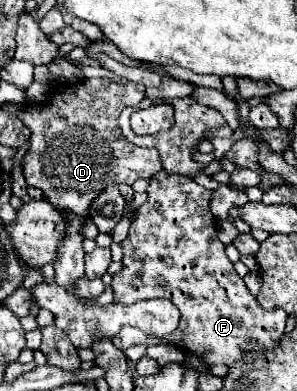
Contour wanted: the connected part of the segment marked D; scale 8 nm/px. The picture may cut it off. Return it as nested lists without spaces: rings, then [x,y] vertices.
[[[86,78],[82,82],[76,84],[68,84],[62,90],[54,90],[52,96],[38,106],[28,106],[24,108],[24,112],[20,114],[24,124],[30,128],[32,136],[30,136],[30,148],[24,154],[22,160],[22,174],[26,178],[26,182],[34,188],[40,188],[44,192],[44,196],[48,198],[48,202],[56,208],[68,208],[72,210],[72,214],[68,216],[70,226],[68,226],[68,236],[64,240],[64,244],[60,244],[58,248],[58,260],[54,262],[56,268],[56,284],[60,284],[64,290],[68,290],[70,294],[74,294],[74,284],[76,280],[84,278],[84,250],[82,250],[82,220],[88,218],[88,206],[90,202],[104,190],[104,186],[108,184],[134,184],[134,180],[138,178],[152,178],[156,172],[162,170],[160,164],[160,154],[156,150],[150,148],[140,148],[140,146],[132,146],[128,140],[124,140],[122,130],[118,128],[116,118],[120,116],[120,112],[124,108],[130,106],[130,102],[140,102],[144,98],[144,86],[130,82],[128,86],[120,86],[114,84],[112,80],[106,78]]]

